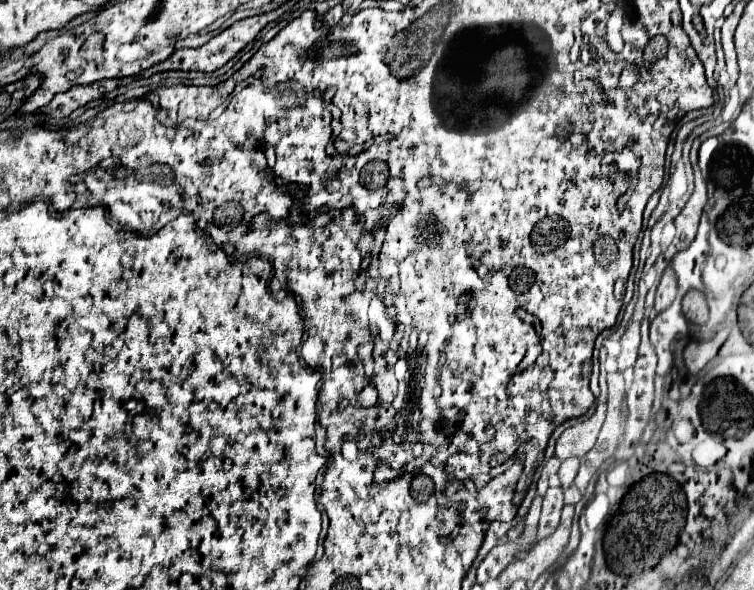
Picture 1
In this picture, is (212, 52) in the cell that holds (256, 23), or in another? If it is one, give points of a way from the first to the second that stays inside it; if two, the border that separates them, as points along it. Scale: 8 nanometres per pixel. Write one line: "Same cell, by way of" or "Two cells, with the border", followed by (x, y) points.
Same cell, by way of (227, 35)

